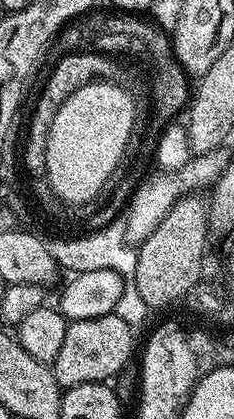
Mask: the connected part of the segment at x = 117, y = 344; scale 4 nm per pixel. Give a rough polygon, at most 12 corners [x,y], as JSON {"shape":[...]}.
{"shape":[[121,317],[68,322],[53,364],[63,389],[111,381],[131,359]]}

